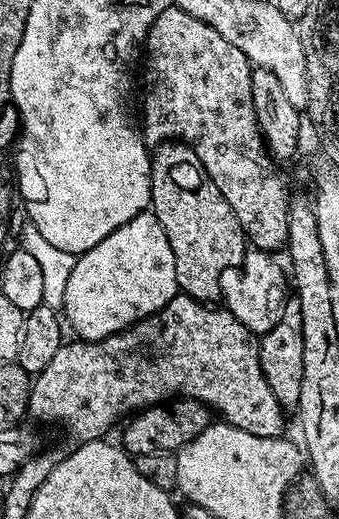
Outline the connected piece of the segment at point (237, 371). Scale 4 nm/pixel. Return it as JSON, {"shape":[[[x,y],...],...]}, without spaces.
{"shape":[[[179,294],[171,298],[171,302],[167,302],[167,306],[163,306],[157,315],[140,320],[124,332],[116,332],[114,336],[102,340],[85,340],[85,402],[81,402],[81,410],[87,414],[73,418],[71,412],[59,412],[63,404],[67,406],[65,410],[73,410],[75,402],[43,402],[43,373],[39,373],[29,390],[28,415],[45,424],[62,425],[66,434],[73,439],[72,443],[78,445],[108,437],[113,423],[120,416],[128,417],[151,404],[160,404],[170,398],[184,398],[206,404],[216,415],[217,412],[221,415],[218,417],[224,423],[247,430],[247,434],[255,434],[255,438],[275,438],[284,433],[287,412],[282,408],[279,398],[271,394],[267,378],[263,378],[263,366],[259,366],[260,345],[259,336],[243,326],[226,307],[202,304],[191,296]]]}

